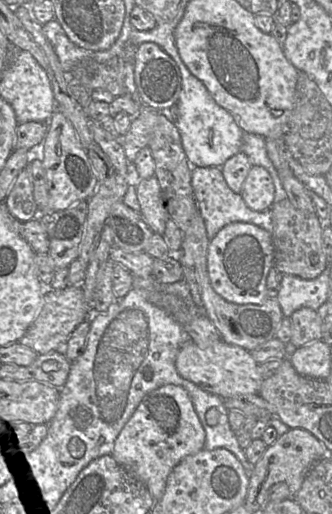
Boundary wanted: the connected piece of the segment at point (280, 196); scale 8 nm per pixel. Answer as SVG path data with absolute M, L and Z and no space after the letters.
M244 133L241 151L245 153L251 165L262 166L269 172L275 187L274 201L278 202L286 199L286 191L275 166L268 156L265 139L256 134Z

